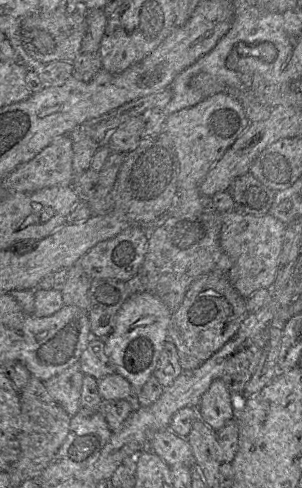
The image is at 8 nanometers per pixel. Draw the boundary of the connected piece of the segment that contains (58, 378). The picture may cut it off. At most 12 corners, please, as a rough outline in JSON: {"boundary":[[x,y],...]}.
{"boundary":[[79,361],[44,381],[68,413],[81,407],[84,373]]}

